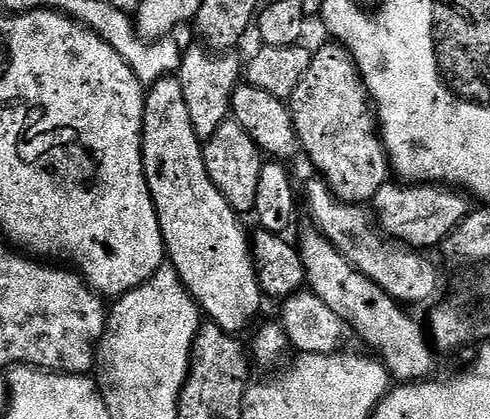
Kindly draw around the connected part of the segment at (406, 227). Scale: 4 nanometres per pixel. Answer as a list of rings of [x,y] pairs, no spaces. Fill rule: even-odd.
[[[389,182],[381,186],[381,190],[377,190],[373,201],[373,216],[383,235],[416,250],[438,249],[443,239],[472,211],[473,204],[470,202],[472,203],[455,186],[426,182]]]

